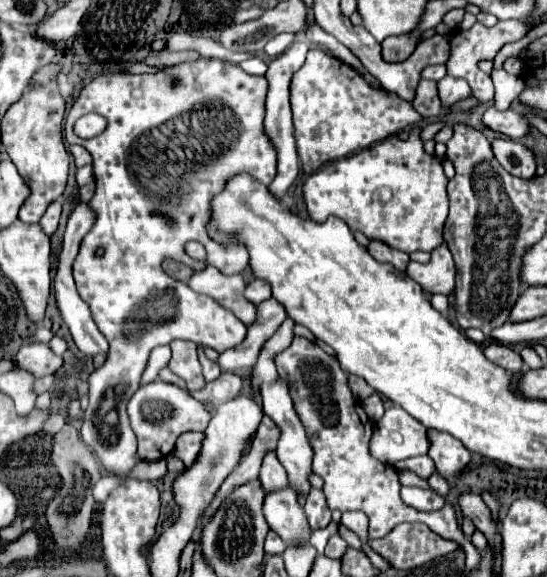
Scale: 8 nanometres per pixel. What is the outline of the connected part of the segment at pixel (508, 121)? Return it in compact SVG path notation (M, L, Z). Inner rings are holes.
M493 106L485 112L483 122L485 122L485 126L489 126L491 130L501 132L501 134L513 138L513 140L527 136L529 130L531 130L531 126L529 126L529 122L527 122L525 116L521 116L521 114L513 112L513 110L499 112L499 110L495 110Z

